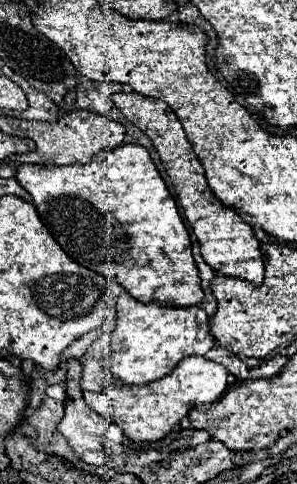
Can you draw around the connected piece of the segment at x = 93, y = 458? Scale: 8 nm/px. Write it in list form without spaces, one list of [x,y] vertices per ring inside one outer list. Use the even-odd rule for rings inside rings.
[[[75,359],[75,361],[69,361],[67,363],[67,399],[65,399],[65,417],[61,419],[59,423],[59,433],[67,439],[69,447],[73,449],[73,453],[83,461],[83,463],[89,463],[94,466],[104,466],[106,464],[106,455],[104,453],[105,433],[112,421],[105,419],[103,415],[99,415],[97,411],[93,411],[85,399],[83,399],[83,391],[79,387],[79,379],[81,379],[81,363]]]

